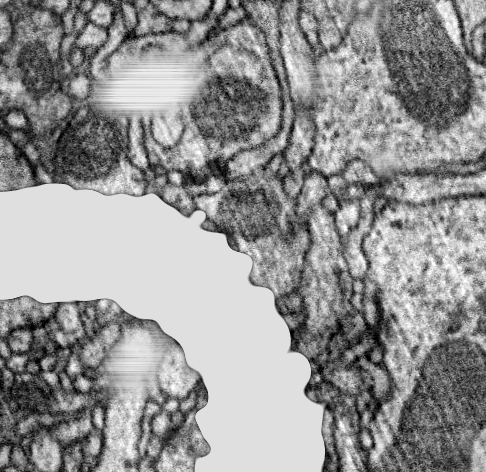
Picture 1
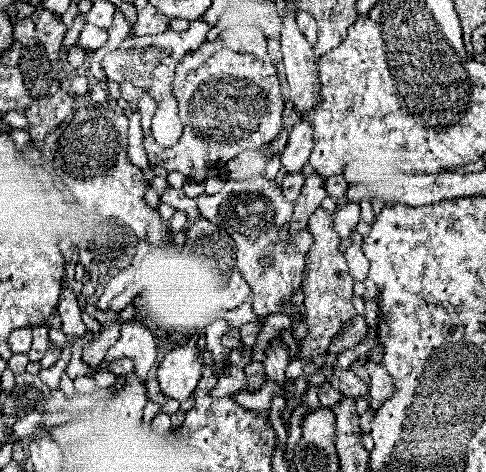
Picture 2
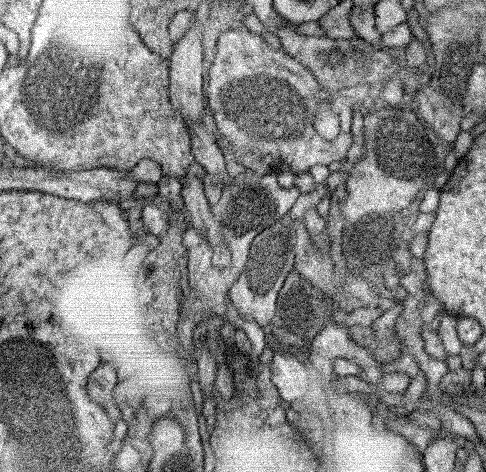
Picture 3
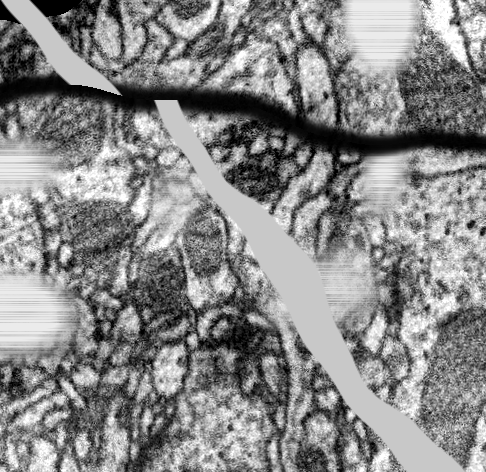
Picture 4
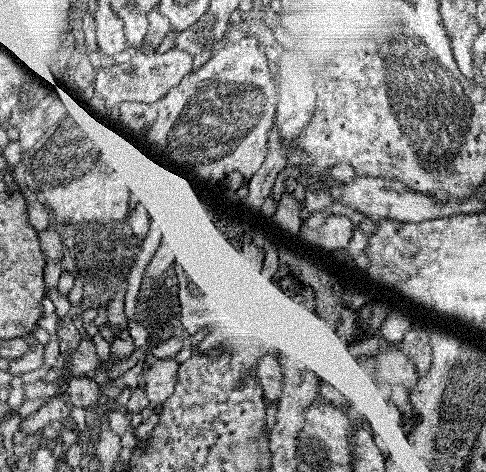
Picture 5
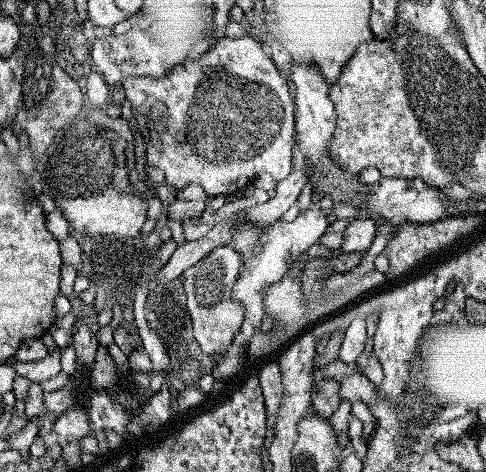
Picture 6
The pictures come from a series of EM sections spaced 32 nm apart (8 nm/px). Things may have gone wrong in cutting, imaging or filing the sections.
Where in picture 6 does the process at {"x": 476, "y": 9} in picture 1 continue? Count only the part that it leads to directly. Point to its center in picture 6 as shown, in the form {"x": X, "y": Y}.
{"x": 476, "y": 31}

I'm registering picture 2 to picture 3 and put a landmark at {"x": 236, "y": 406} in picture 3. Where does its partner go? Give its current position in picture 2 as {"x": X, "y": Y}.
{"x": 243, "y": 403}

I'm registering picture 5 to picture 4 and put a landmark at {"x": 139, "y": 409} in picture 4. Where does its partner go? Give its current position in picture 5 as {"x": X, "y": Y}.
{"x": 131, "y": 414}

